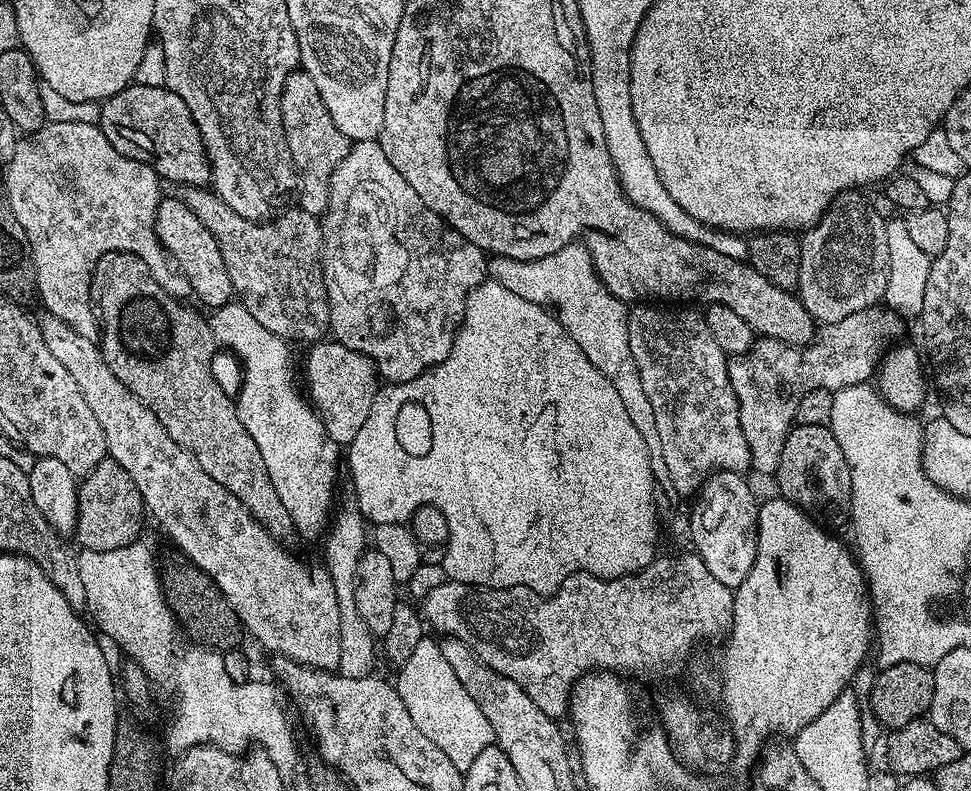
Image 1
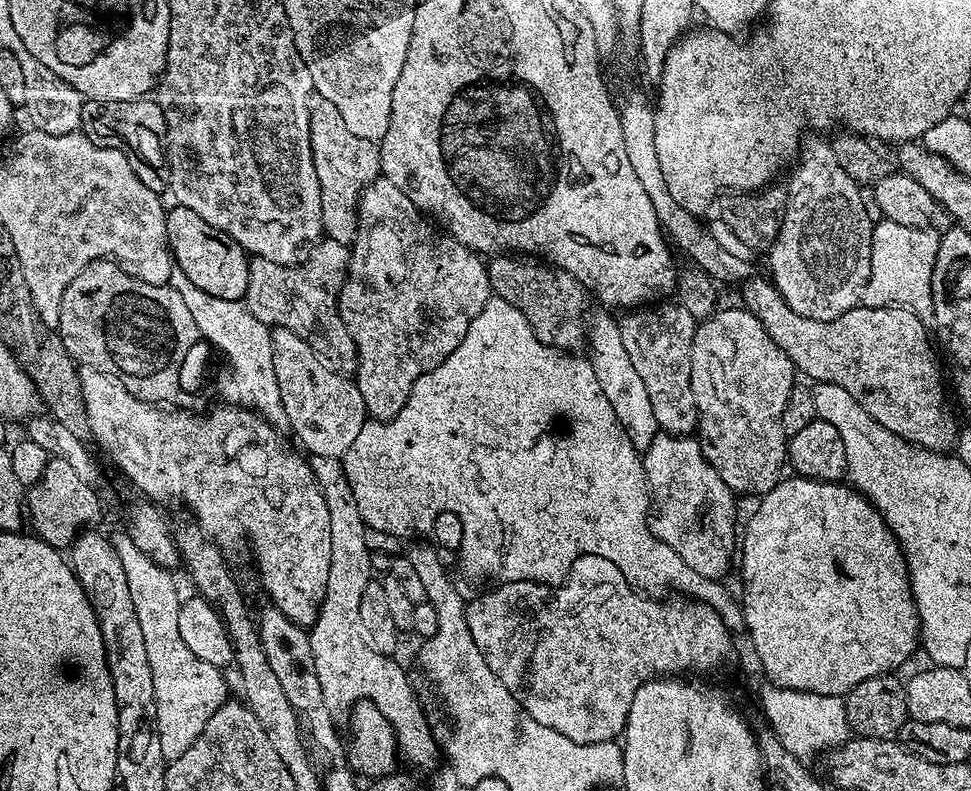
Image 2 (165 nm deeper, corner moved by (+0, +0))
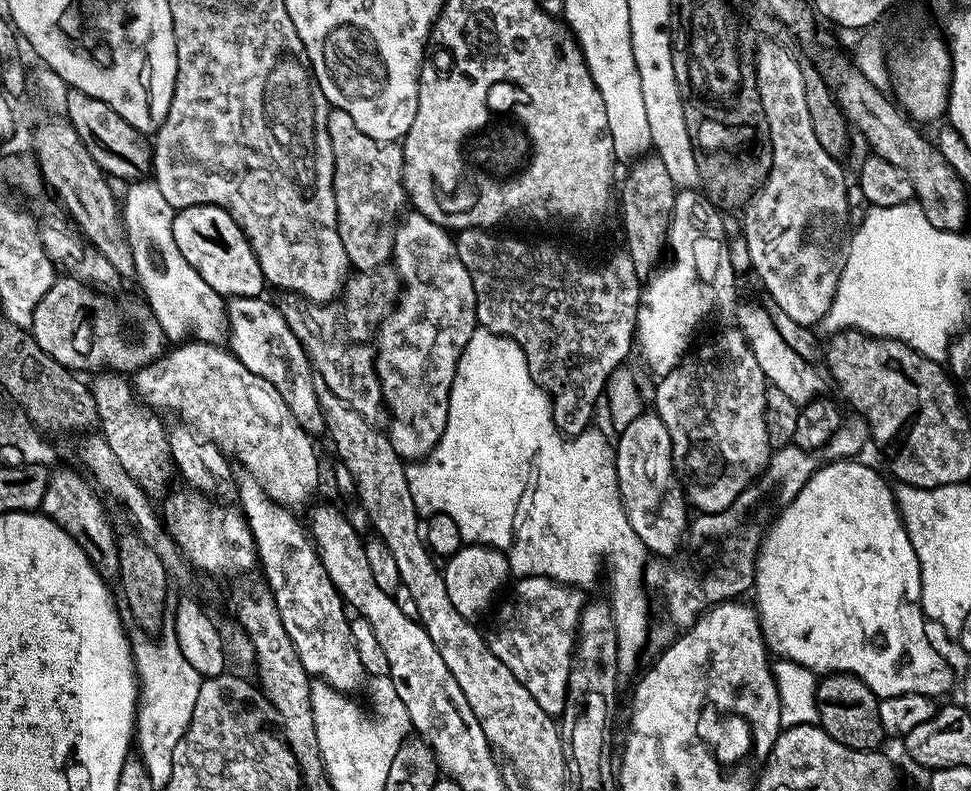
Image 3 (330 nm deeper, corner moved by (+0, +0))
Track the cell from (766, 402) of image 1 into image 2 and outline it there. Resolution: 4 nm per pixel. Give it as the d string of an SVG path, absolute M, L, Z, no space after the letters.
M743 306L723 308L697 323L690 350L690 386L696 403L698 439L704 457L732 492L759 498L780 483L780 471L786 468L788 440L783 432L782 412L792 388L798 384L798 373L753 312Z

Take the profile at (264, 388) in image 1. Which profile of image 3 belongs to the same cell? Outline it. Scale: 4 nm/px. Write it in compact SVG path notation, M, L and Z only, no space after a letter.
M140 178L132 183L136 182L122 196L122 215L130 250L134 254L135 279L140 280L143 297L151 305L165 337L172 338L177 332L180 338L220 344L228 331L225 297L214 291L204 281L202 274L198 274L198 270L194 270L194 266L182 258L182 250L178 250L178 242L174 242L174 210L170 202L162 198L162 190L158 190L155 179Z

